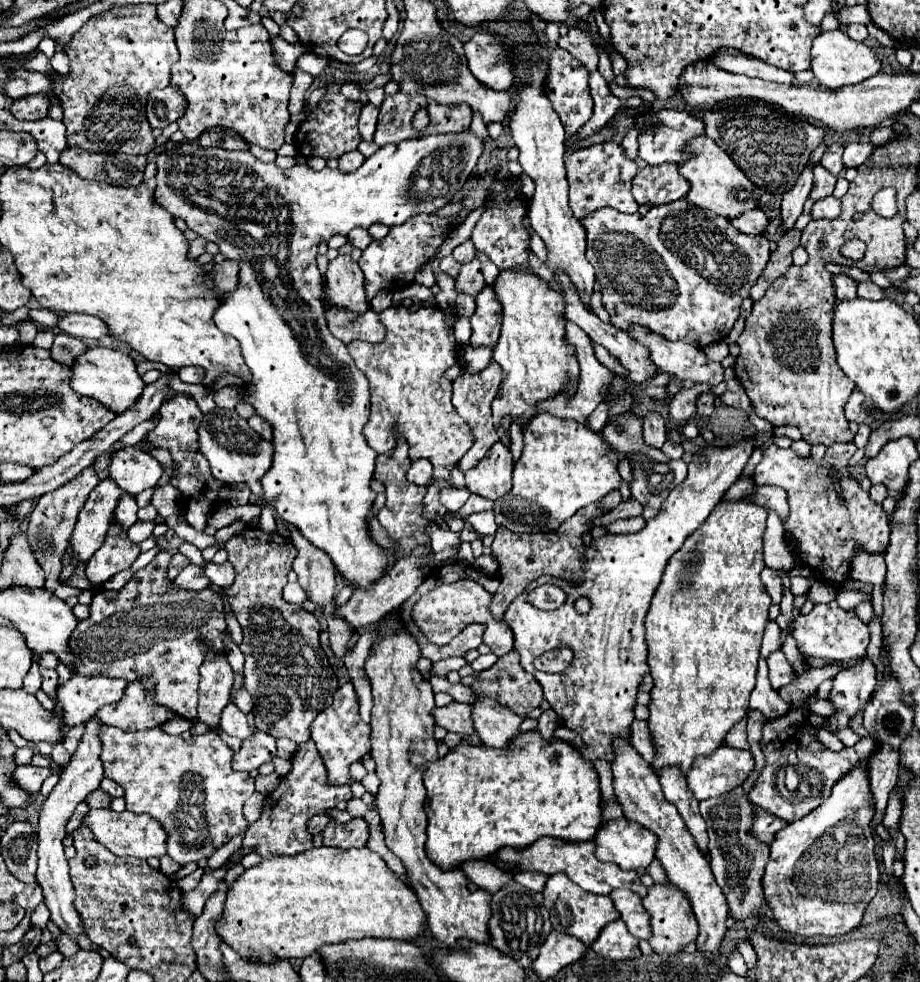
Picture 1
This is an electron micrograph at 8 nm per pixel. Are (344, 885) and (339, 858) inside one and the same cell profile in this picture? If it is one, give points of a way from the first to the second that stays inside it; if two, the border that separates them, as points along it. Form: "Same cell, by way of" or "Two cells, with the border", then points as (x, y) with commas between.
Same cell, by way of (343, 871)

